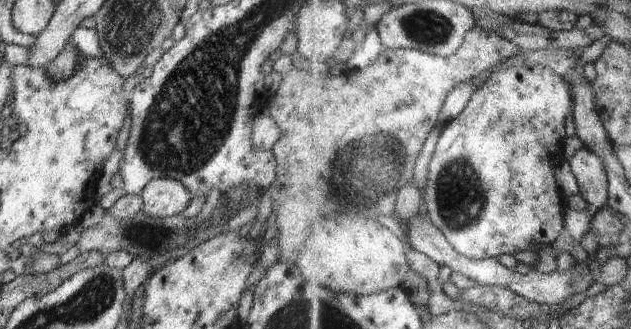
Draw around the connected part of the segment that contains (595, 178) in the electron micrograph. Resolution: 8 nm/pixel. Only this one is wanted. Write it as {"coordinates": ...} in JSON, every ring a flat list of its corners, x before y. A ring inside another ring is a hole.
{"coordinates":[[584,147,575,153,570,162,580,184,581,195,596,216,609,205,611,185,606,165,600,155]]}

